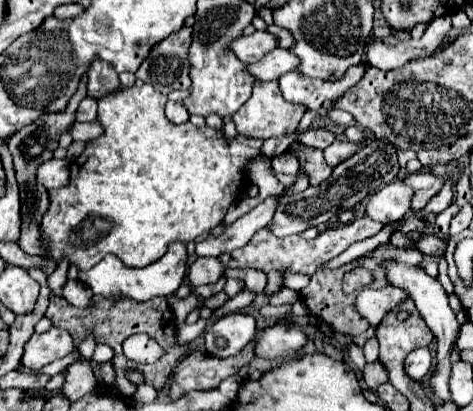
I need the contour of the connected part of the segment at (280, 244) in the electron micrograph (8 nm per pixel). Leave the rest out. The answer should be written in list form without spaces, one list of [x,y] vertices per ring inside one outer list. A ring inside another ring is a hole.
[[[361,217],[361,219],[351,219],[349,223],[341,225],[341,227],[335,227],[335,229],[329,229],[325,233],[321,233],[317,239],[313,241],[307,241],[303,239],[301,235],[289,235],[289,237],[275,237],[271,235],[271,229],[261,229],[245,247],[241,249],[235,249],[231,253],[231,263],[229,267],[233,269],[247,269],[247,267],[253,267],[253,269],[261,269],[265,275],[267,275],[267,287],[265,287],[265,295],[267,297],[273,297],[279,289],[283,289],[283,273],[289,269],[293,273],[307,273],[307,275],[313,275],[315,271],[319,271],[323,267],[323,263],[329,263],[333,257],[337,257],[339,253],[343,253],[351,243],[355,241],[361,241],[361,239],[367,239],[375,233],[381,231],[381,223],[375,223],[367,217]]]

